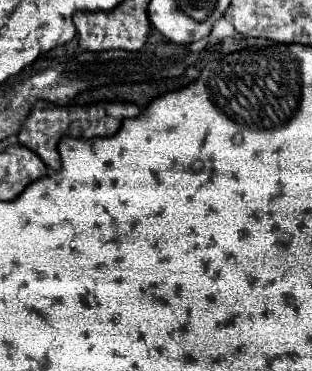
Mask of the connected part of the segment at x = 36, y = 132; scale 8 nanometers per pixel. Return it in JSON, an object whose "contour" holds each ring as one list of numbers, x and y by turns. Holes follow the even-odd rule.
{"contour":[[39,101,35,103,27,121,21,125,21,131,17,137,19,137,19,143,31,149,33,153,37,153,51,171,59,171,61,159,57,153,57,143,61,135,67,135,67,133,59,129,59,107,47,101],[43,109,55,109,55,111,43,111]]}

